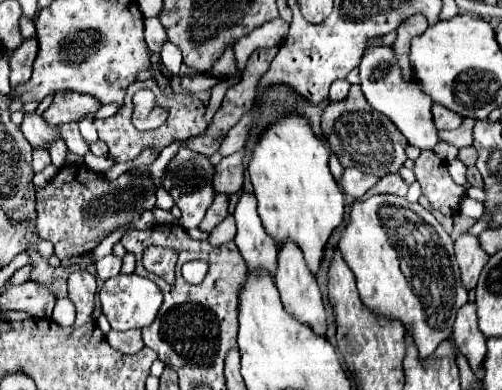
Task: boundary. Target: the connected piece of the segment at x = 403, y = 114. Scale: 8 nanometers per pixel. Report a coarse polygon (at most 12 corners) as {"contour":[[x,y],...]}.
{"contour":[[367,39],[359,77],[367,103],[407,137],[439,141],[431,97],[405,81],[393,45]]}

